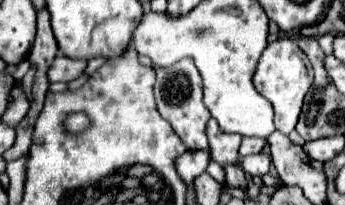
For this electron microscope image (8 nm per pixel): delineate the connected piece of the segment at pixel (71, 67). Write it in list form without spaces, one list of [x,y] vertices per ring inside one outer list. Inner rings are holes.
[[[57,56],[47,72],[49,82],[71,82],[75,78],[79,78],[85,70],[87,62],[85,60],[71,60],[67,56]]]

